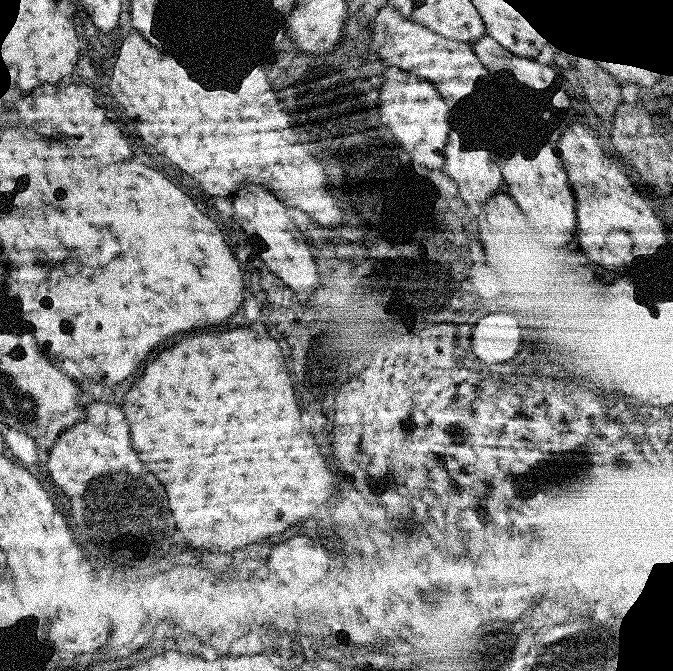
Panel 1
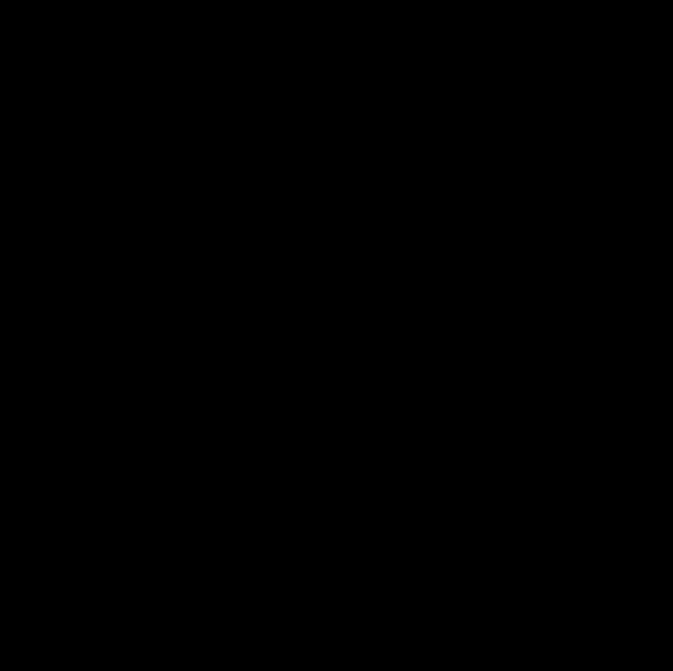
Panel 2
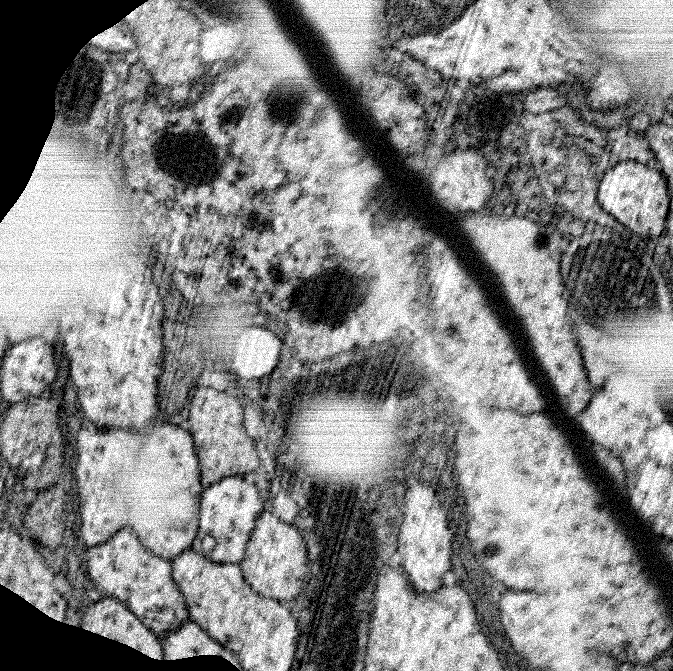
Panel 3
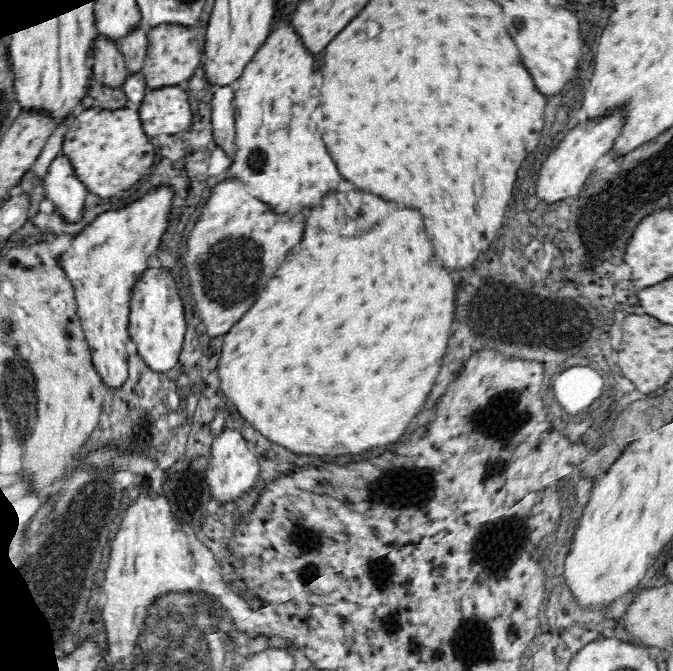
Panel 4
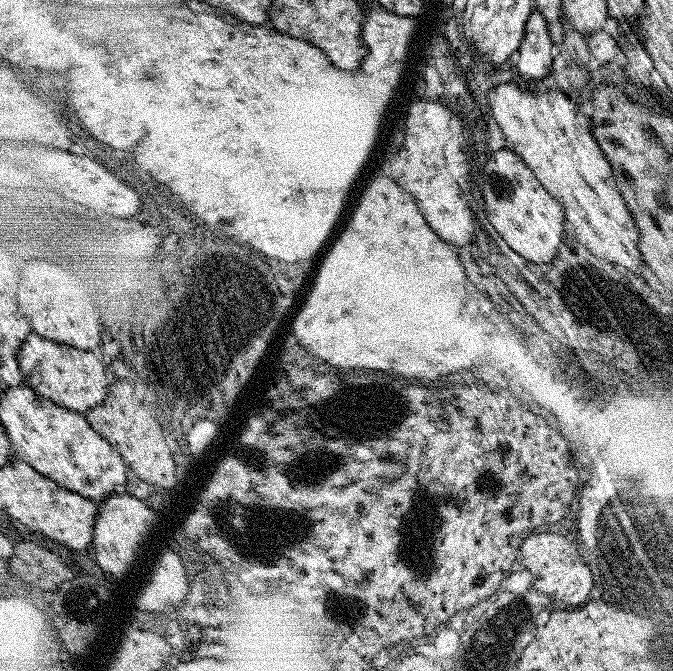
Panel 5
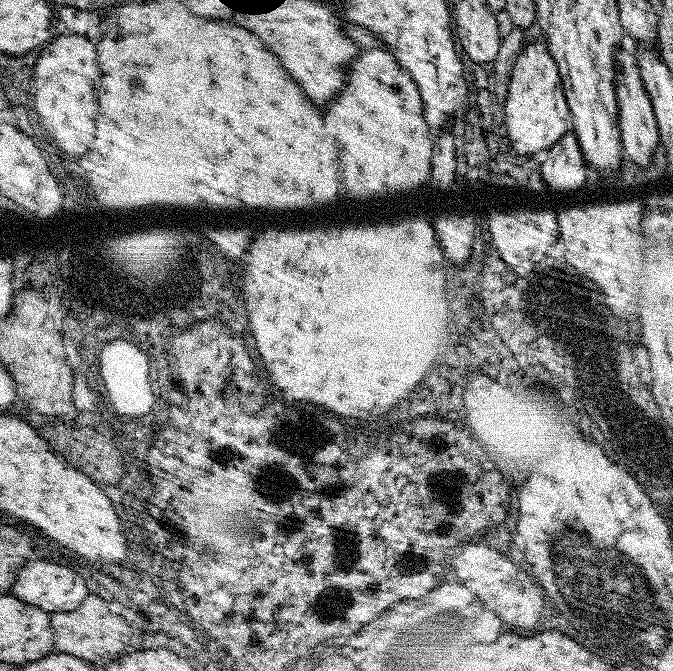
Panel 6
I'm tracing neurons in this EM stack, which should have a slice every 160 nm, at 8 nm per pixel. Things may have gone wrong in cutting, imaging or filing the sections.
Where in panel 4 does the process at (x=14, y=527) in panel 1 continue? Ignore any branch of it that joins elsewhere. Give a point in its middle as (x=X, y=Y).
(x=102, y=264)

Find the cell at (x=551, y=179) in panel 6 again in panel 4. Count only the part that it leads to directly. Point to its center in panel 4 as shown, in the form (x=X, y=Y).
(x=61, y=188)

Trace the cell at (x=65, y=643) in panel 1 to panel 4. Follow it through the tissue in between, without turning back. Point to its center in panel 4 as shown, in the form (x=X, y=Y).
(x=156, y=327)

